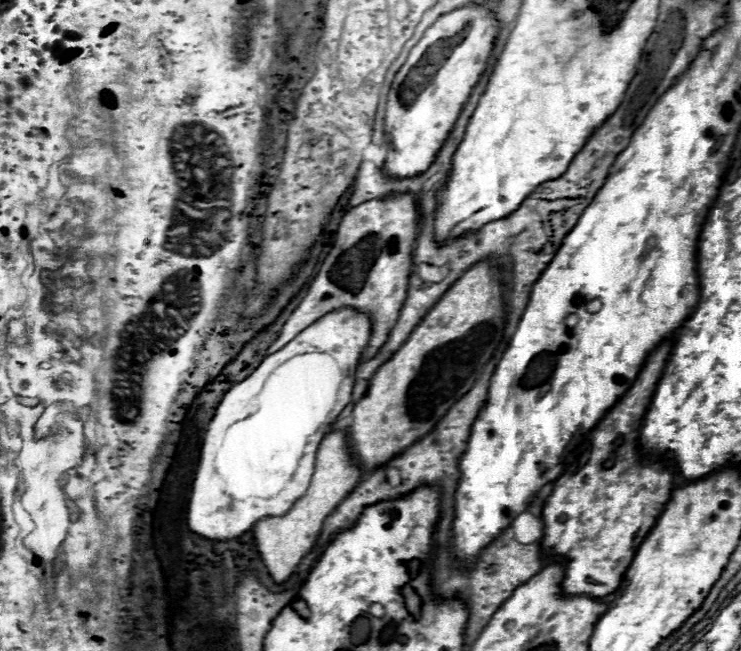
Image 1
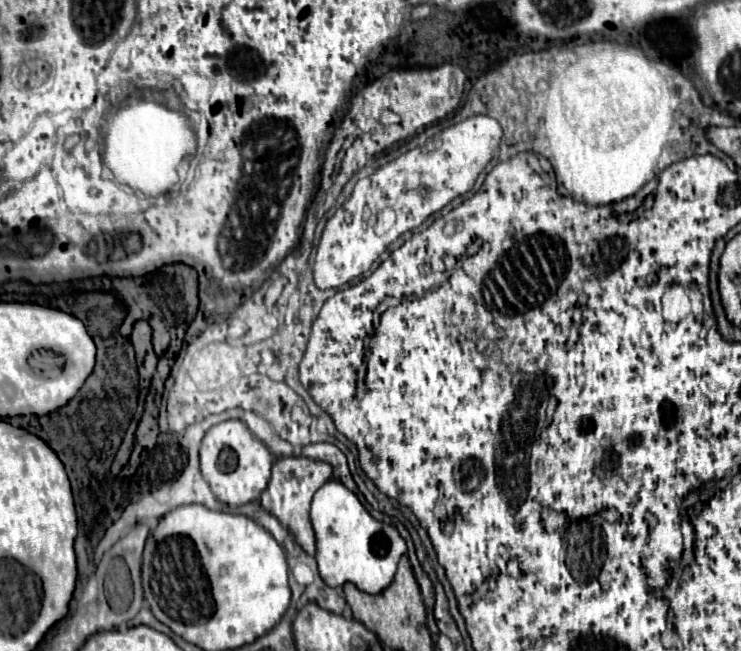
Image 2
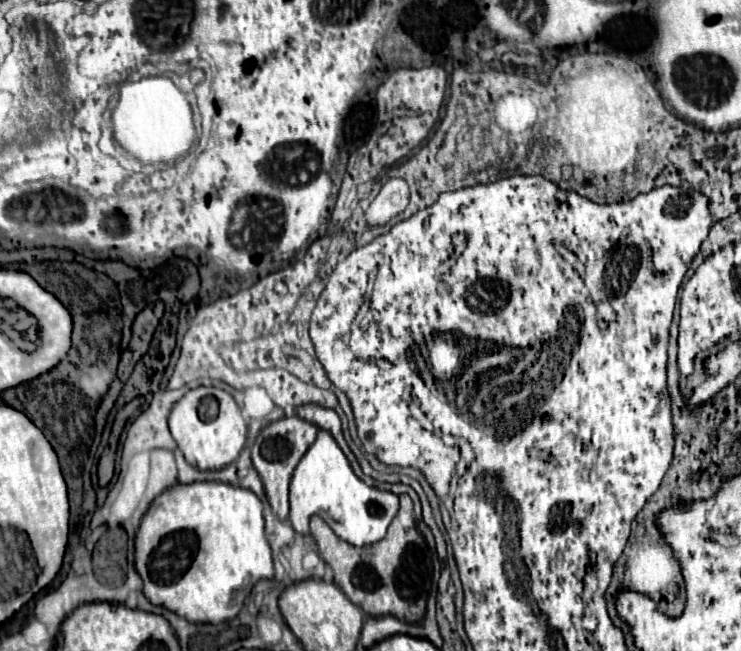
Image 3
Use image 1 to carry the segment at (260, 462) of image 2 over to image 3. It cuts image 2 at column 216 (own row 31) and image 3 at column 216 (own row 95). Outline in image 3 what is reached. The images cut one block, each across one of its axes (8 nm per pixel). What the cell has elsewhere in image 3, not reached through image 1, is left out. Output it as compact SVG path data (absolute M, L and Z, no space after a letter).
M200 386L186 392L176 408L170 412L168 426L186 462L198 470L220 470L232 464L246 446L248 436L248 424L242 418L236 400L220 388Z

